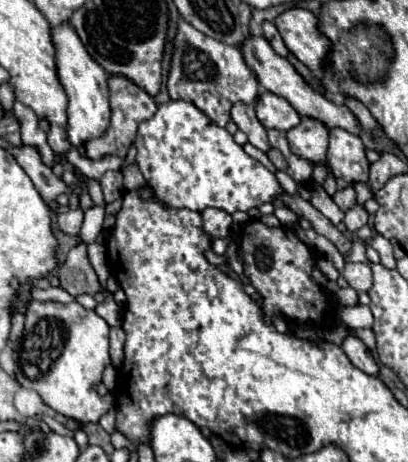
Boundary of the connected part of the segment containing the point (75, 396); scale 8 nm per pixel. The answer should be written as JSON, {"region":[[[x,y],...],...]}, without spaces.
{"region":[[[31,301],[25,313],[25,331],[23,331],[23,339],[19,343],[19,373],[17,373],[17,381],[21,383],[21,387],[33,389],[41,395],[41,399],[55,409],[57,413],[77,419],[77,421],[91,421],[97,423],[99,417],[103,413],[107,413],[113,405],[113,395],[105,395],[101,397],[97,393],[97,383],[101,383],[103,377],[103,369],[107,365],[111,365],[111,357],[109,357],[109,325],[103,317],[99,317],[95,311],[81,307],[77,301],[73,303],[39,303],[39,301]]]}

